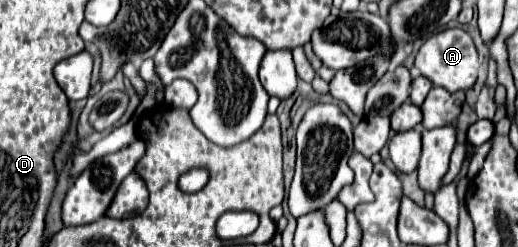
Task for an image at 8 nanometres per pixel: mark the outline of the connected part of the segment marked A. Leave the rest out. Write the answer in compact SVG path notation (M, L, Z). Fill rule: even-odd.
M451 28L439 34L433 34L417 52L415 68L421 72L421 76L431 80L433 86L441 86L451 92L459 92L459 90L467 92L475 86L477 74L479 74L479 60L477 60L475 44L471 36L461 28Z

